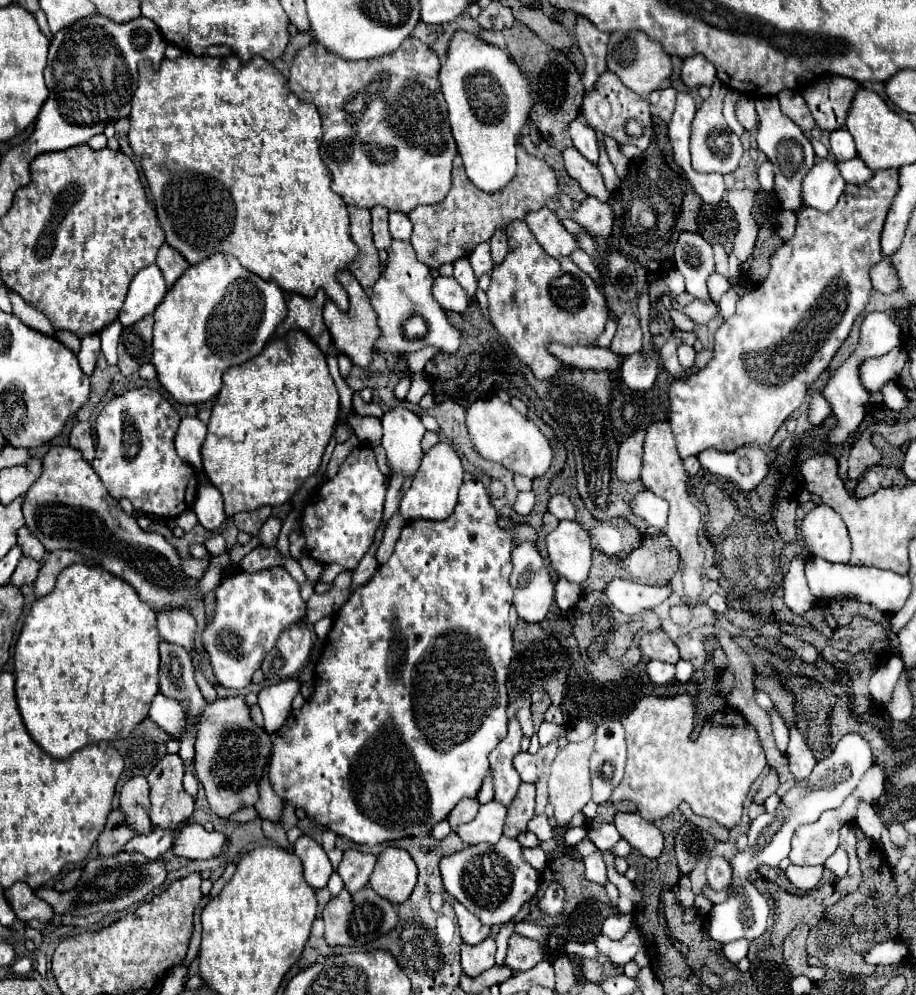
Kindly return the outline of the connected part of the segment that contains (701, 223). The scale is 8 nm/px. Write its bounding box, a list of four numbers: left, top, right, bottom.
[698,203,736,253]

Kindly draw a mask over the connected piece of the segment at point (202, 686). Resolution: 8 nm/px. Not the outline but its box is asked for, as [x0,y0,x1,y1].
[190,649,217,703]

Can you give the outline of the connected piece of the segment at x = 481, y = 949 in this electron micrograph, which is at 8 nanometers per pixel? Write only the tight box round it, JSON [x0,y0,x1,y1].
[462,937,496,977]

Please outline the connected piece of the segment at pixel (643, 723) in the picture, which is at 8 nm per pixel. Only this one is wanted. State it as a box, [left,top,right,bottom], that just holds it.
[610,693,767,829]

